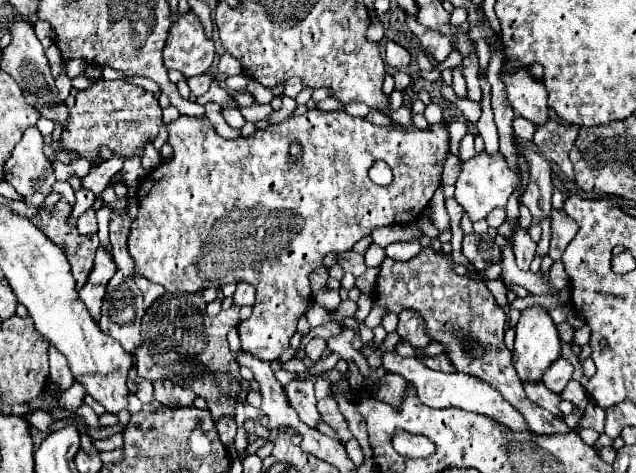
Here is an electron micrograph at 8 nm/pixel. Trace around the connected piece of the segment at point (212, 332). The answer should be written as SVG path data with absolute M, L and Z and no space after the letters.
M163 293L153 305L145 311L141 319L141 345L135 349L135 365L137 365L137 375L149 381L157 379L167 379L177 385L187 385L187 389L193 389L199 397L207 401L207 409L211 411L213 419L219 421L223 417L235 417L237 405L243 405L247 401L249 393L249 381L245 381L239 375L239 363L229 351L227 345L227 333L239 325L239 305L233 305L229 309L223 309L217 317L209 317L207 311L207 301L203 299L201 293Z

